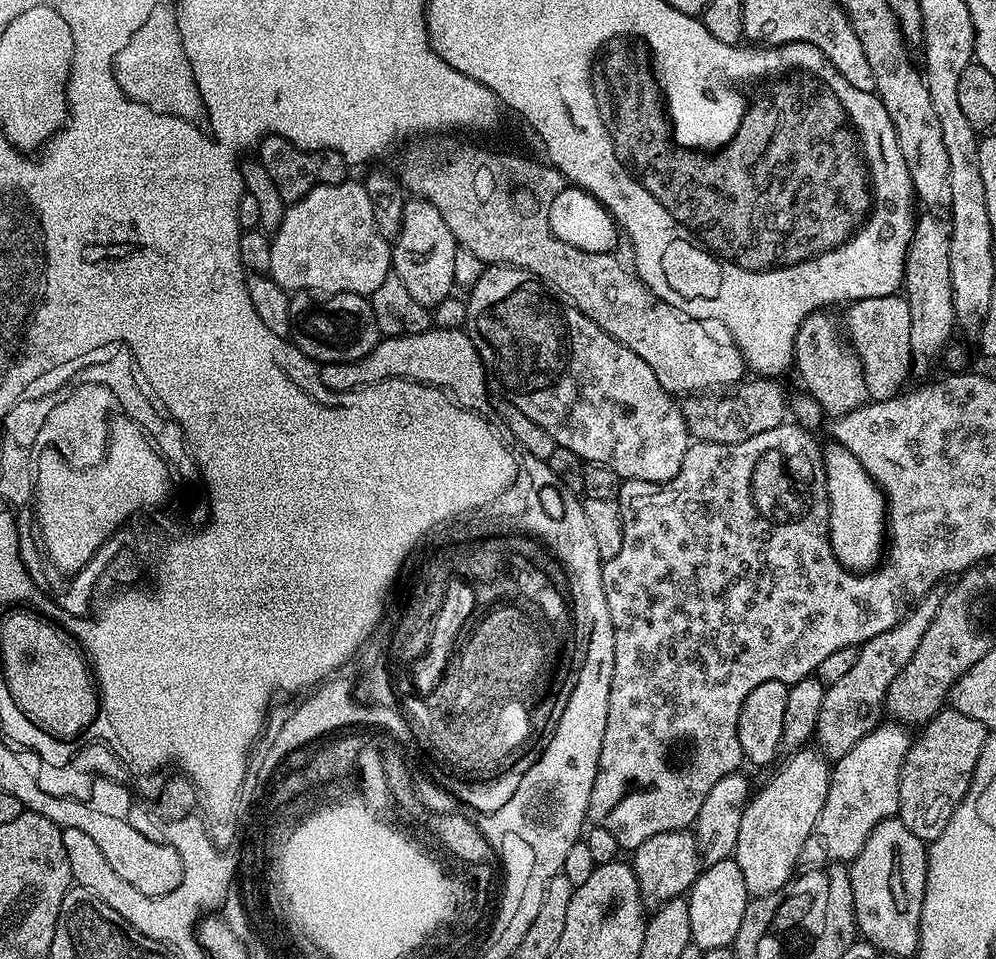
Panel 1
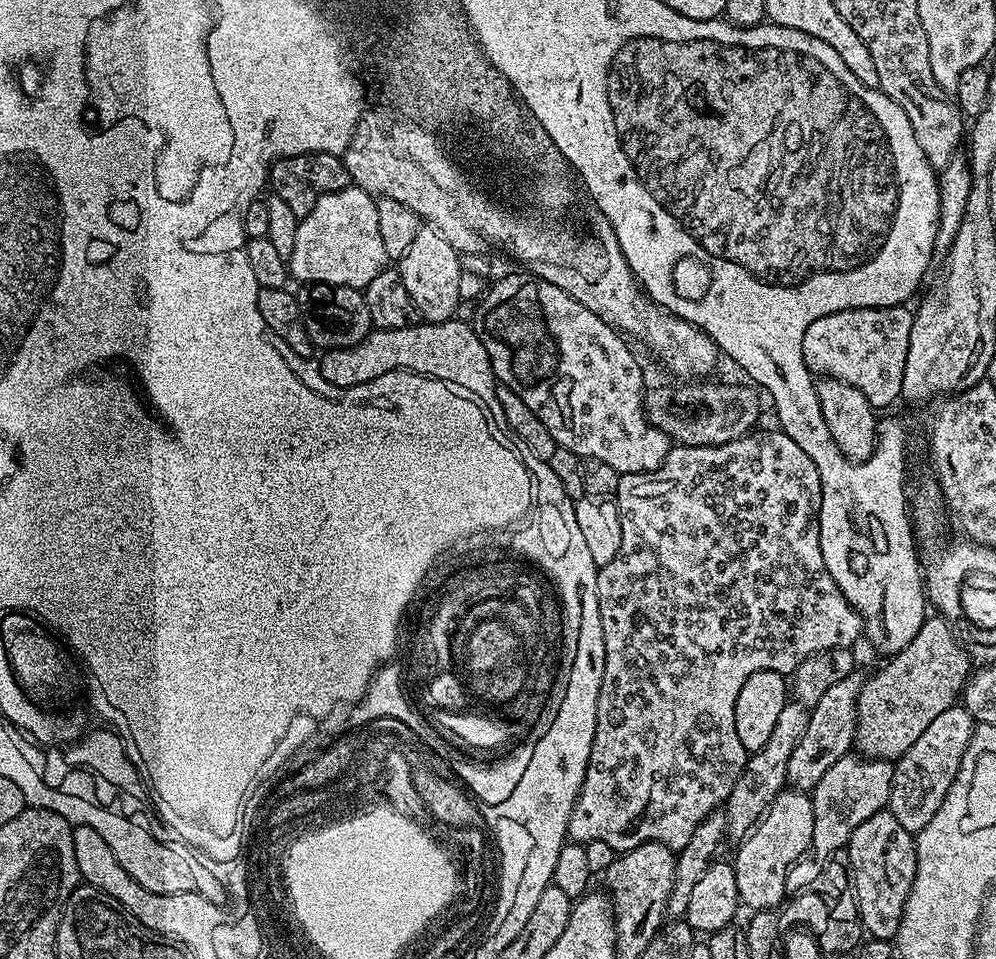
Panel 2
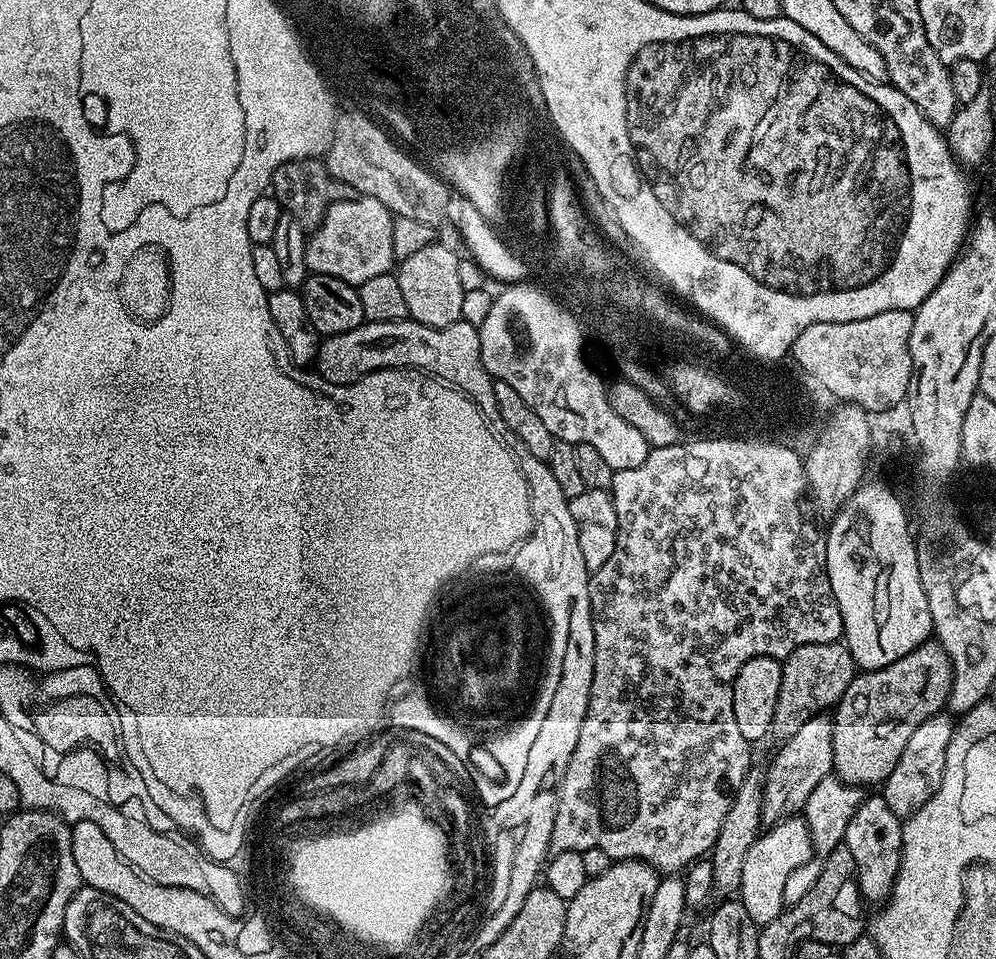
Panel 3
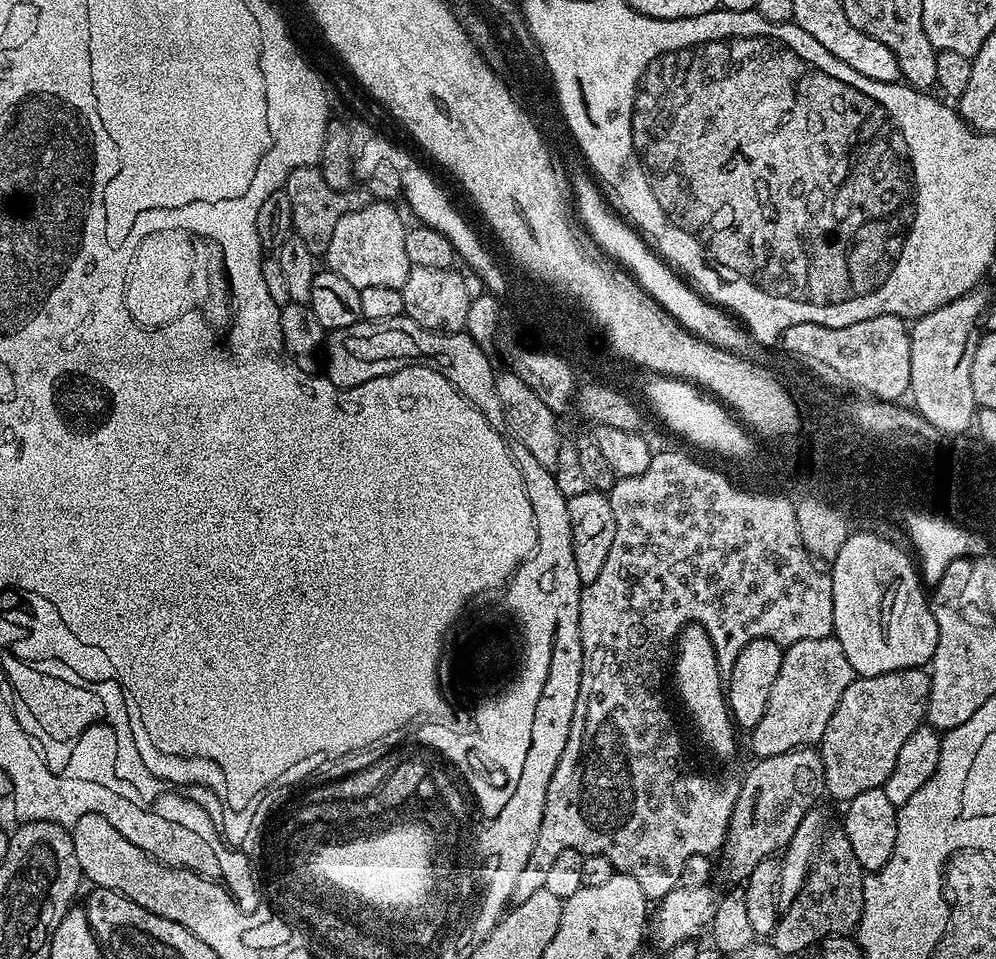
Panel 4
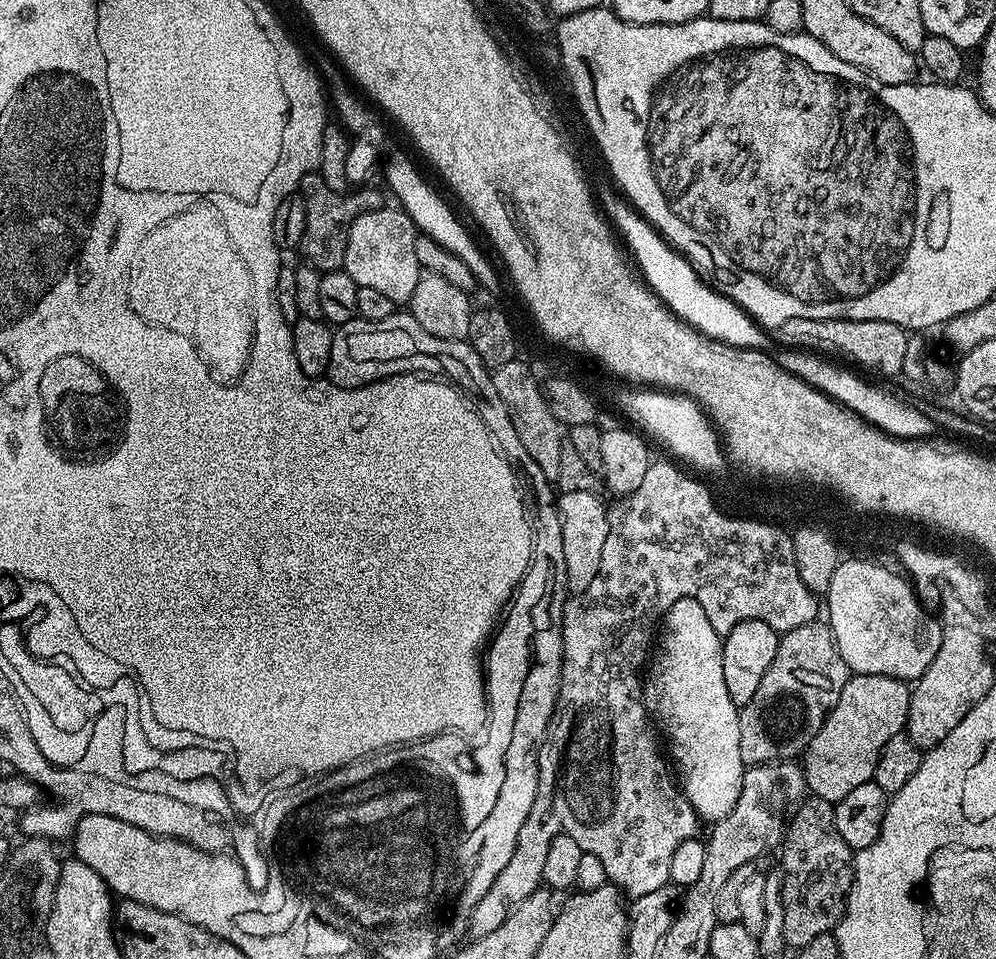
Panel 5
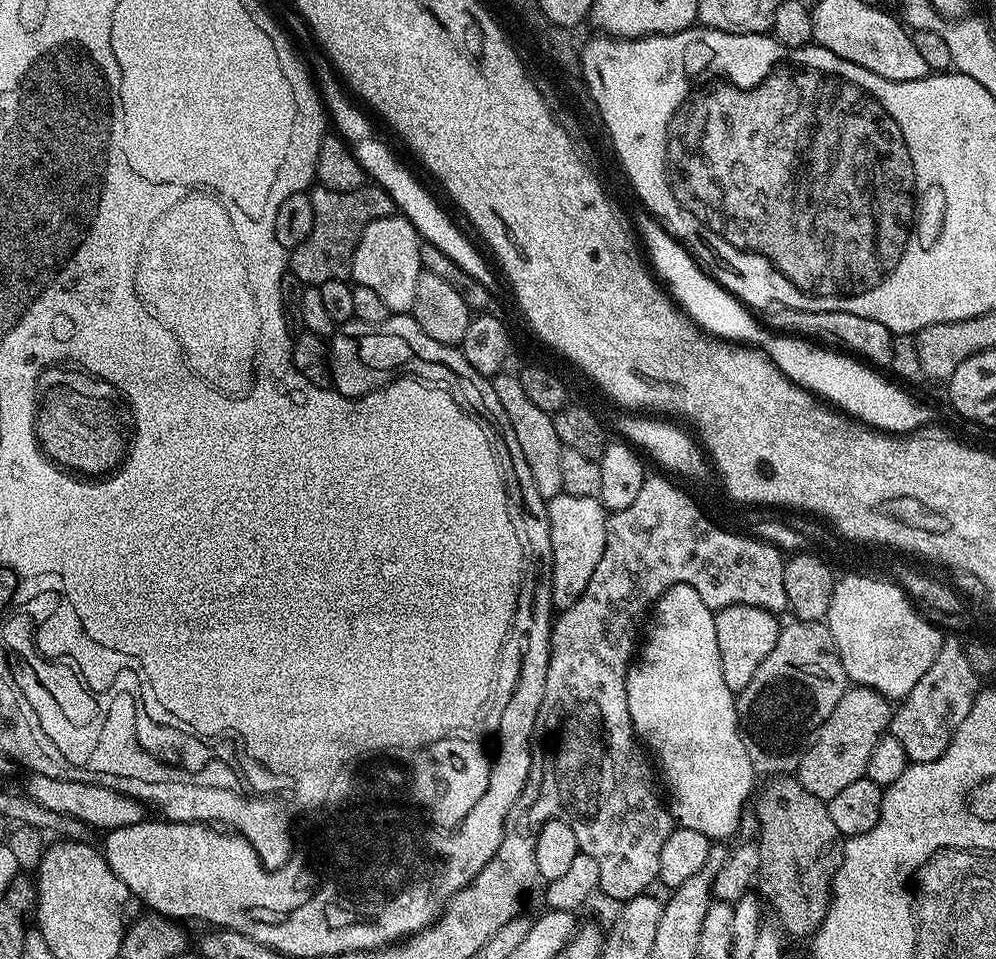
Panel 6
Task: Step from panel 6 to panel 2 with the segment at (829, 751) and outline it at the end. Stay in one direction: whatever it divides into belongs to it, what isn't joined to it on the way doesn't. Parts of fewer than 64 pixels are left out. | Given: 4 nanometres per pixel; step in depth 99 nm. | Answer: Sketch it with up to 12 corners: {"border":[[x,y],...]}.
{"border":[[929,615],[914,642],[865,679],[854,748],[895,762],[974,664]]}

